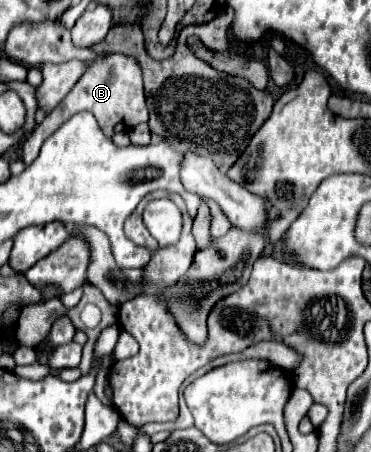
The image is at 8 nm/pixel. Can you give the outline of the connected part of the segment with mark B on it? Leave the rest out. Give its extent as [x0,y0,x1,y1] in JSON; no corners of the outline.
[20,56,148,166]

